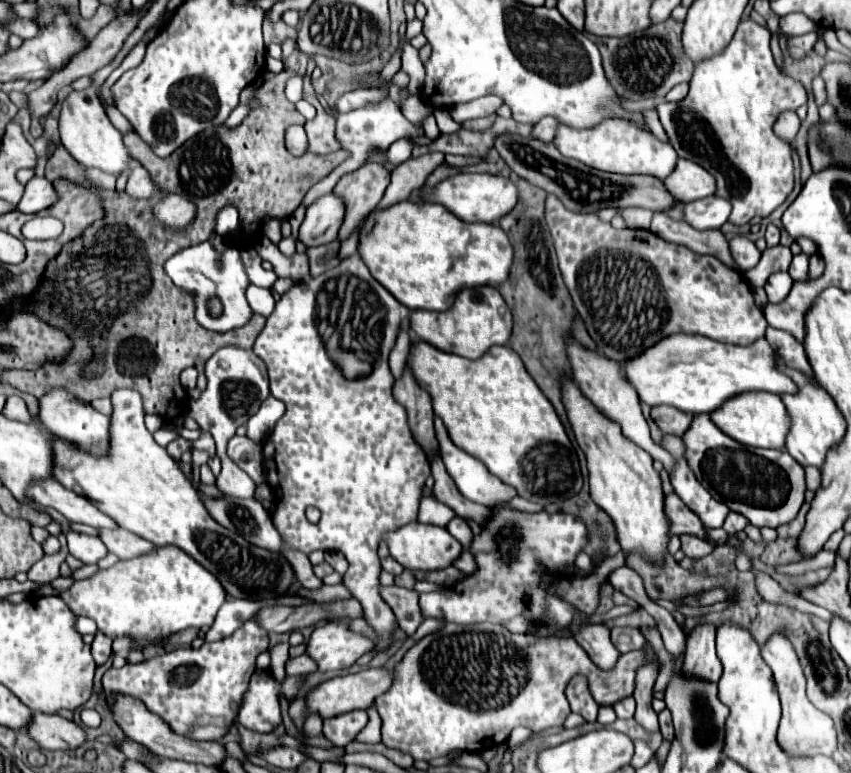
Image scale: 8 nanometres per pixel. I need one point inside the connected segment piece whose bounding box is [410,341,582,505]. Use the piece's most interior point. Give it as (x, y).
(492, 408)

